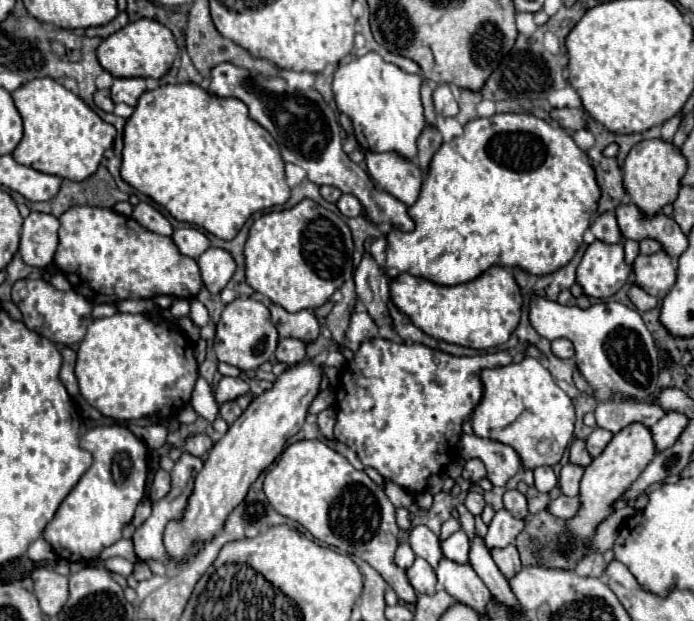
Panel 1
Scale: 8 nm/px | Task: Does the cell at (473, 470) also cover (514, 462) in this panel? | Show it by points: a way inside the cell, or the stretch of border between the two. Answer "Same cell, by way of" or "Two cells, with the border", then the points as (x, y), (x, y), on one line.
Two cells, with the border (463, 461), (467, 461), (468, 459), (473, 458), (478, 458), (479, 460), (481, 460), (481, 462), (485, 465), (487, 471), (486, 477)

